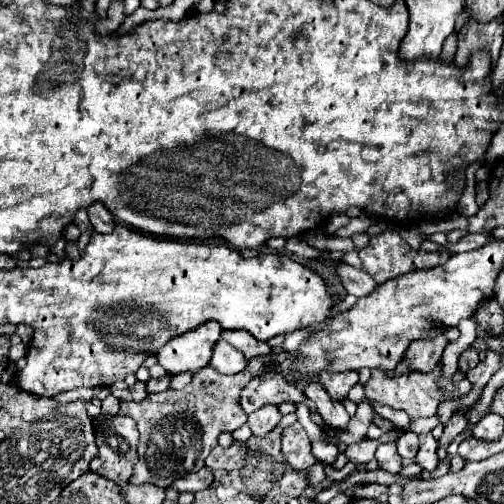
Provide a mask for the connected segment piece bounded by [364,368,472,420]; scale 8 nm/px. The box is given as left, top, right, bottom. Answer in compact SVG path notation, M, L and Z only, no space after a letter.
M434 368L428 374L424 374L424 372L408 372L408 374L400 374L400 376L394 376L394 378L388 378L386 372L382 372L382 370L374 370L372 378L364 386L364 392L366 392L366 398L376 400L378 404L390 406L394 410L404 410L410 416L410 420L416 420L416 418L424 418L424 416L434 416L440 402L460 398L460 396L464 396L464 394L468 394L472 390L470 380L460 370L454 374L454 384L456 384L456 390L458 390L454 396L442 392L442 388L438 386L438 378L440 378L440 368Z

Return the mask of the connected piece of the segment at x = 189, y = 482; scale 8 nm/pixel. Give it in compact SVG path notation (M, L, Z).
M204 466L204 468L200 468L198 472L190 472L190 474L186 474L184 478L176 480L176 482L172 484L172 488L176 488L178 492L186 492L186 490L198 492L198 490L208 488L210 484L212 484L212 472Z

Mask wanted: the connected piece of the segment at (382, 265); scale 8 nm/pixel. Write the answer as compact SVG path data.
M384 230L382 234L370 238L368 246L358 252L362 260L362 270L368 272L376 284L384 284L390 278L396 278L410 270L442 266L448 254L416 252L404 250L404 240L394 230Z

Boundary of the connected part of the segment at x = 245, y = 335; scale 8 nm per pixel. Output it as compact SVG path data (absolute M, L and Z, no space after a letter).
M224 330L224 332L222 332L222 338L224 338L228 344L236 346L238 350L242 350L246 360L250 360L250 358L254 358L254 356L266 356L266 354L272 352L272 348L266 352L268 342L256 340L256 338L250 336L250 332L246 332L246 330Z

